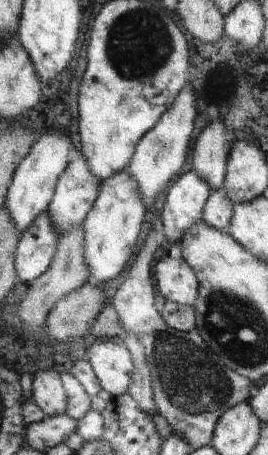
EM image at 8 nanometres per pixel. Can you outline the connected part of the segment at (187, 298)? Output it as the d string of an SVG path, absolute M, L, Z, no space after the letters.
M162 255L156 260L154 278L166 301L193 307L200 298L200 280L183 256Z

